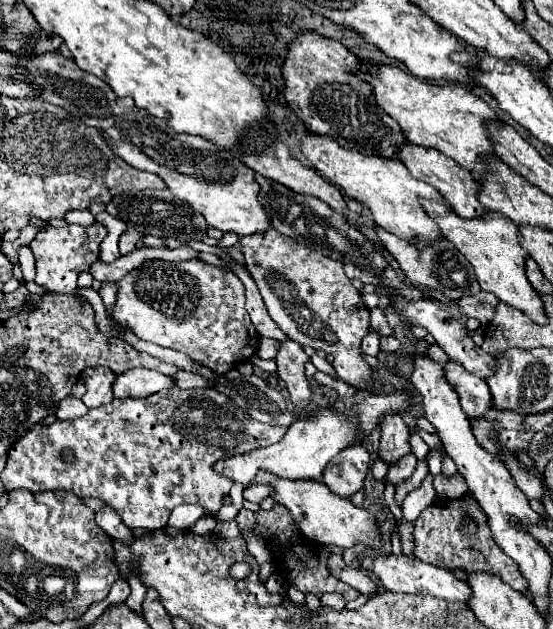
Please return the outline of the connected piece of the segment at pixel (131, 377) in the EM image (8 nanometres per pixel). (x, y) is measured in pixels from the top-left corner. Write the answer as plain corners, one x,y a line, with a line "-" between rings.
131,369
127,373
117,373
113,383
113,395
117,399
127,397
147,397
157,393
159,389
173,387
173,379
169,375
161,375
151,369

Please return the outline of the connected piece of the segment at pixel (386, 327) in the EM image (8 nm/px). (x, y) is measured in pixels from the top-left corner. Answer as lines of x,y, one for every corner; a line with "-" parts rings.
373,307
371,309
371,327
369,327
371,333
379,333
379,335
393,335
393,327
387,323
385,319
385,313
379,309
379,307

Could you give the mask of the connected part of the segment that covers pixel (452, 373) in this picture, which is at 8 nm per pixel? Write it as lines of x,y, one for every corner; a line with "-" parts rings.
455,361
447,363
445,375
453,383
453,387
461,399
461,407
467,413
467,417
469,419
483,419
493,405
487,383
471,373
459,369
455,365

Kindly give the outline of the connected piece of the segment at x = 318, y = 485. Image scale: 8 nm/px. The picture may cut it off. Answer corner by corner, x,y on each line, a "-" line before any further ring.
259,471
251,483
271,485
273,487
271,497
275,499
275,503
283,505
291,513
299,531
311,541
317,541
321,545
337,545
343,549
353,547
359,541
365,543
367,547
383,545
375,517
367,509
357,509
349,499
331,493
331,489
327,489
327,485
323,485
321,481
291,481
291,479
275,477
273,473
267,471

